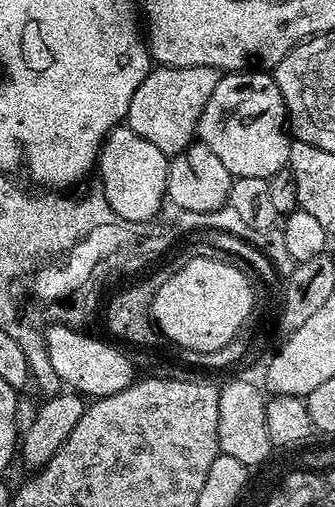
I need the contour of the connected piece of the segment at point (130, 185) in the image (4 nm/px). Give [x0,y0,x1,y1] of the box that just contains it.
[98,124,169,222]

